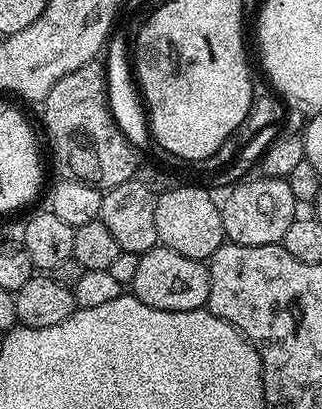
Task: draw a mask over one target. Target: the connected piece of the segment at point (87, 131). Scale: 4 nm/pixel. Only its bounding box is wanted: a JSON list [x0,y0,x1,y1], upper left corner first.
[41,59,141,190]

